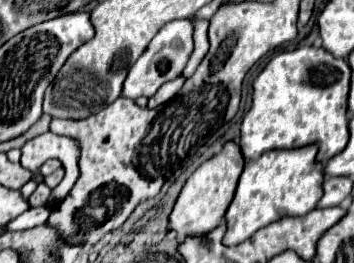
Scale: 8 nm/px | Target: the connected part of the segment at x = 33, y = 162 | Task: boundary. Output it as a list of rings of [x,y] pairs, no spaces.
[[[44,133],[38,135],[34,139],[30,139],[24,147],[22,147],[22,167],[28,169],[34,177],[36,183],[42,183],[44,177],[40,175],[40,165],[44,165],[48,159],[60,159],[64,163],[66,169],[66,177],[64,177],[64,197],[68,193],[68,189],[74,185],[76,177],[78,177],[78,143],[68,139],[68,137],[60,137],[54,133]]]

